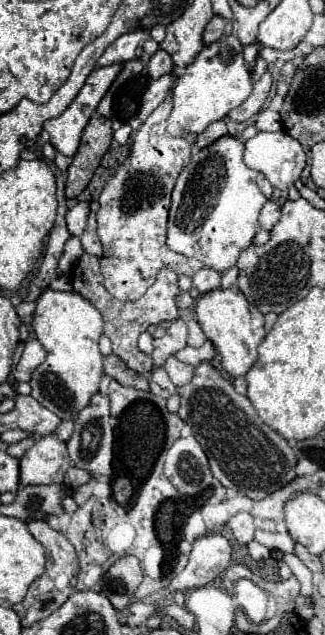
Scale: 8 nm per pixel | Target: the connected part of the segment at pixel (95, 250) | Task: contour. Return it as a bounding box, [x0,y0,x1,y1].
[81,212,101,256]

